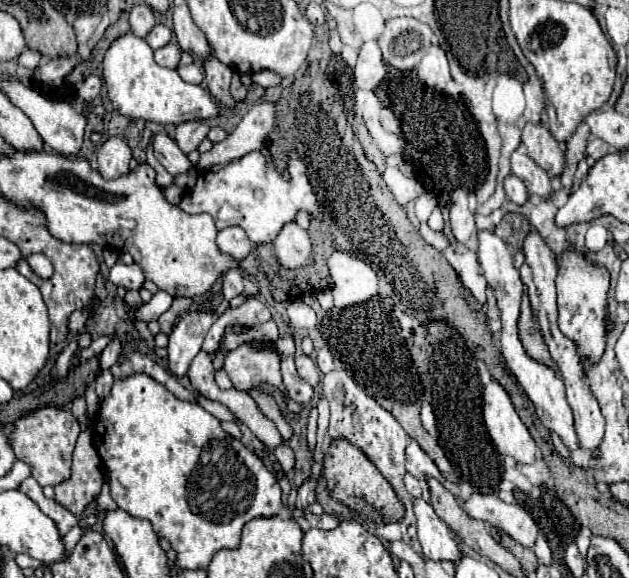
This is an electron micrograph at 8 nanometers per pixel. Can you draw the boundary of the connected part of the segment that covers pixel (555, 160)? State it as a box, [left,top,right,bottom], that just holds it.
[522,123,564,177]

